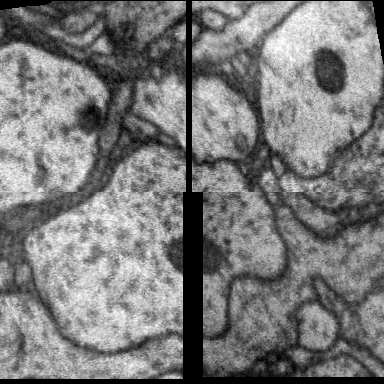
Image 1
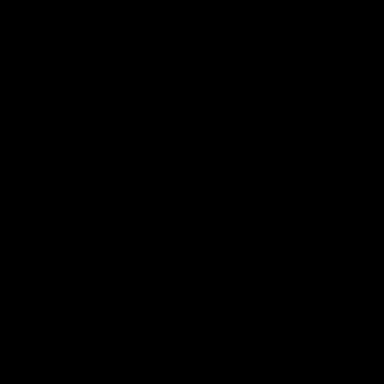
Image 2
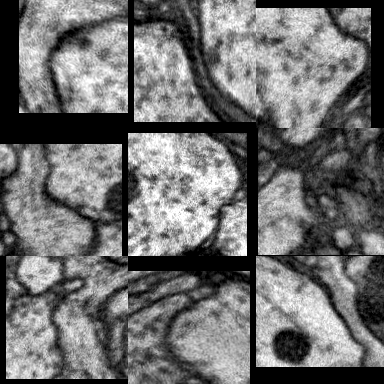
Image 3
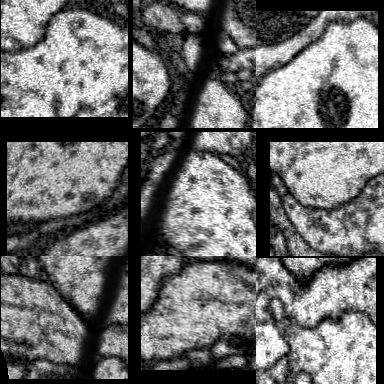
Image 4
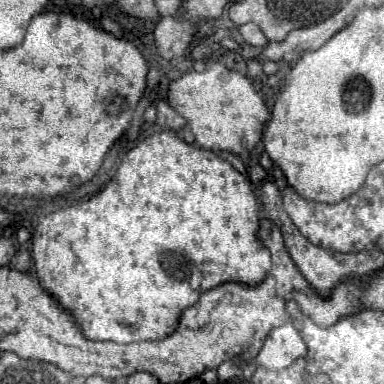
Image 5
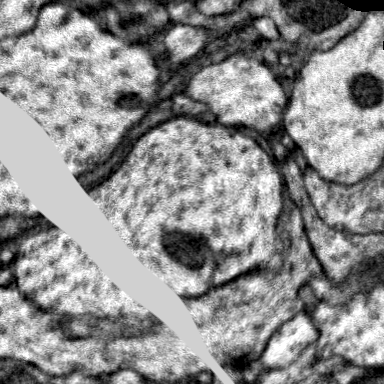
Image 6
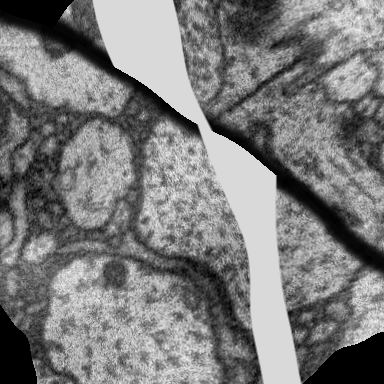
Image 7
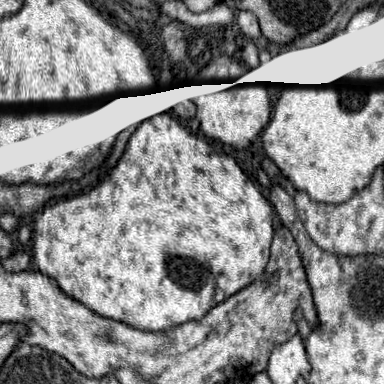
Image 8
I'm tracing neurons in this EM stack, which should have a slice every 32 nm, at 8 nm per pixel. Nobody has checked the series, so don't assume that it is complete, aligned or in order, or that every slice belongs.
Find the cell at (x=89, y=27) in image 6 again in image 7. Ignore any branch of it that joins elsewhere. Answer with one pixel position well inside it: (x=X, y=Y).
(x=112, y=328)

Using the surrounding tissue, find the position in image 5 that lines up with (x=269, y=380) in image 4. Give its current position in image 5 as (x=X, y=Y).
(x=287, y=381)

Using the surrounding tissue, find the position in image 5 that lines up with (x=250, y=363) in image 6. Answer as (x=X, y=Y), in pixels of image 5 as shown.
(x=248, y=360)

